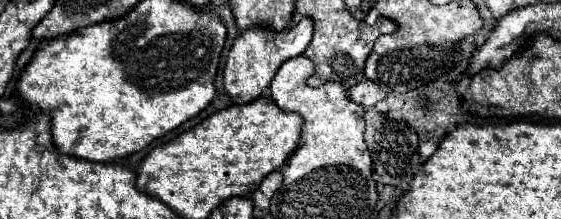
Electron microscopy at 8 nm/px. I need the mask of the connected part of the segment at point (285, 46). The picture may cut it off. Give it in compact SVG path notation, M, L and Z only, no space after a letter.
M301 18L299 24L295 24L293 28L287 30L269 30L265 26L257 26L257 28L247 28L243 32L239 32L239 36L233 42L233 48L227 56L227 64L223 70L223 84L227 94L231 96L231 100L235 104L249 104L255 98L259 98L263 94L263 90L267 90L267 86L271 84L275 72L279 70L279 66L295 56L301 56L305 52L305 48L309 46L313 36L313 20L311 18Z

